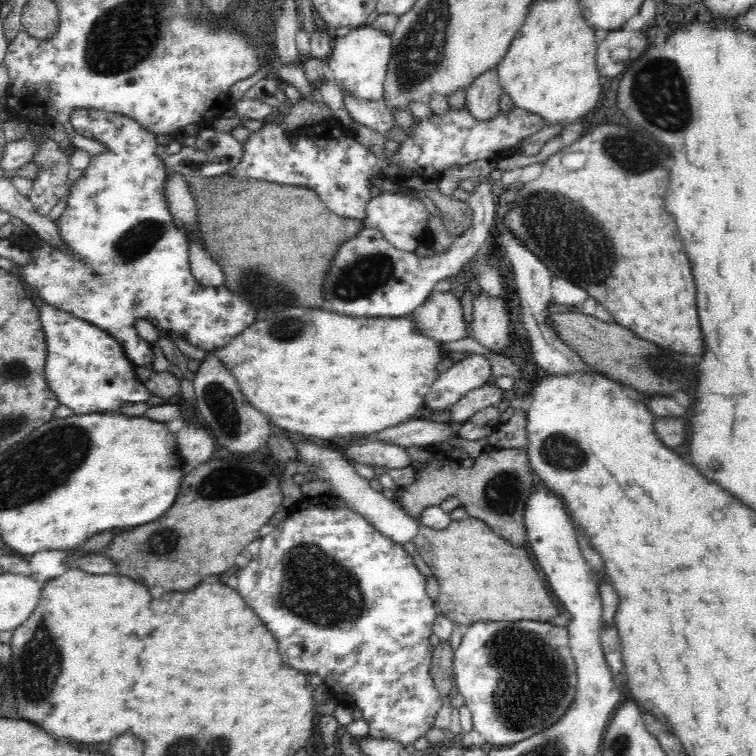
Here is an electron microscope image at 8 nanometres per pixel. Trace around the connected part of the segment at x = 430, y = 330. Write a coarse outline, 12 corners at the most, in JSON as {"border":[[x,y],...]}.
{"border":[[434,289],[410,315],[440,344],[470,335],[462,303]]}

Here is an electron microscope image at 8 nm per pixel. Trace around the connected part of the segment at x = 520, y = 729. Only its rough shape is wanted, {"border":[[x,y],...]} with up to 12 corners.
{"border":[[478,620],[453,654],[473,730],[503,747],[570,708],[567,627]]}

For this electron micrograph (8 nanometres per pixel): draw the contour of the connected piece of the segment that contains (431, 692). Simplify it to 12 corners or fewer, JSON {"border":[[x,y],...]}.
{"border":[[301,498],[238,592],[282,661],[415,745],[444,698],[402,545]]}

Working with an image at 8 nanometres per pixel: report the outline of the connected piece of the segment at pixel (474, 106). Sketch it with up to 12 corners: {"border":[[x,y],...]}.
{"border":[[497,65],[470,83],[465,104],[474,120],[500,112]]}

